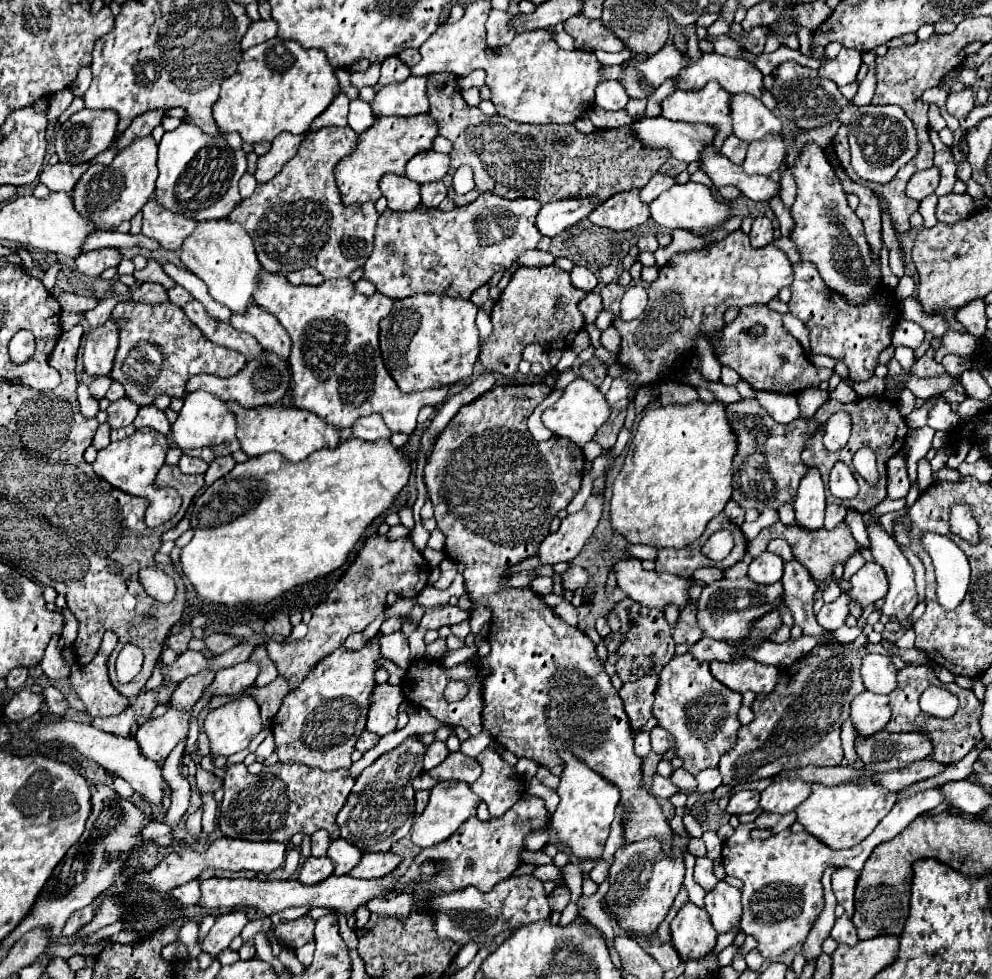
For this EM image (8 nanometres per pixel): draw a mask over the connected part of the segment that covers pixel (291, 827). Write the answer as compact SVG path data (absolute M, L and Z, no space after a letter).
M278 762L254 776L248 774L244 764L232 764L226 770L224 798L218 808L218 828L226 838L252 842L288 842L296 832L310 836L324 828L330 840L336 840L340 838L336 816L350 790L352 778L346 770L324 772L298 762Z

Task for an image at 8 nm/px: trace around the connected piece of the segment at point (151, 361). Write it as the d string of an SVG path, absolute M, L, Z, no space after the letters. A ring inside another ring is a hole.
M118 302L112 310L112 320L118 324L120 344L110 378L120 382L126 390L126 398L140 408L150 406L160 394L184 398L186 382L194 374L234 376L244 366L244 356L240 352L212 344L172 302Z

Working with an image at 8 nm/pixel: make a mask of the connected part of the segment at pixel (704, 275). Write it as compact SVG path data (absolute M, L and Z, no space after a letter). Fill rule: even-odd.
M736 230L702 250L674 254L664 266L660 266L658 278L654 282L642 282L648 292L648 304L646 310L632 322L618 318L620 298L626 288L616 282L606 284L600 292L604 308L616 316L612 326L616 326L622 334L622 350L618 358L622 366L638 372L638 384L634 388L628 388L624 380L614 378L612 388L606 394L606 400L612 406L612 414L608 422L598 430L594 440L604 446L604 450L610 450L616 442L618 430L624 426L628 398L632 398L642 384L662 382L668 376L684 372L684 352L690 352L694 348L700 334L708 334L714 340L724 326L724 312L730 306L742 308L752 304L768 304L770 300L778 298L780 290L790 286L792 280L792 264L782 250L772 244L760 250L752 250L748 236L742 230Z

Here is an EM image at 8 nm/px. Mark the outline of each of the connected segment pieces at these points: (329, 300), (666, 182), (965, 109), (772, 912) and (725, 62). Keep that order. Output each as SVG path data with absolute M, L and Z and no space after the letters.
M260 270L258 274L258 286L252 294L254 302L274 314L280 324L288 330L292 338L292 350L290 350L290 366L292 366L292 398L294 406L314 412L316 416L324 418L334 428L352 426L352 422L360 416L368 414L382 414L386 426L394 432L406 432L410 434L416 428L416 416L422 406L436 406L448 396L448 388L436 388L436 390L424 390L424 392L402 392L388 370L384 368L380 346L378 346L378 324L384 316L390 314L394 300L384 298L382 294L364 296L356 292L354 282L350 278L336 278L336 280L324 280L318 286L292 286L284 274L270 274L266 270Z
M656 172L656 174L650 178L650 182L640 190L640 198L642 198L646 204L650 204L650 202L652 202L654 198L658 198L664 190L668 190L674 182L676 182L674 178Z
M964 88L956 94L950 94L946 100L946 110L956 118L966 116L972 108L974 108L974 90L972 88Z
M938 788L920 790L914 796L898 800L890 810L890 814L882 818L882 822L874 828L874 832L860 846L854 846L852 850L828 850L828 846L812 838L808 832L794 834L790 830L774 834L768 840L760 840L750 836L750 832L754 830L752 822L740 824L722 846L722 864L726 874L736 876L744 884L742 886L744 914L740 924L746 936L754 936L758 940L756 948L762 954L762 958L776 958L786 950L790 950L792 946L804 944L816 918L824 910L824 892L820 878L828 866L846 866L862 870L864 862L870 858L872 850L878 844L892 840L916 816L936 808L942 800L944 794Z
M714 52L702 54L700 60L688 64L672 78L676 80L676 88L680 90L698 90L706 82L716 80L730 94L748 92L764 100L766 104L768 98L772 102L772 96L766 96L760 70L756 70L756 66L744 58L728 58Z

